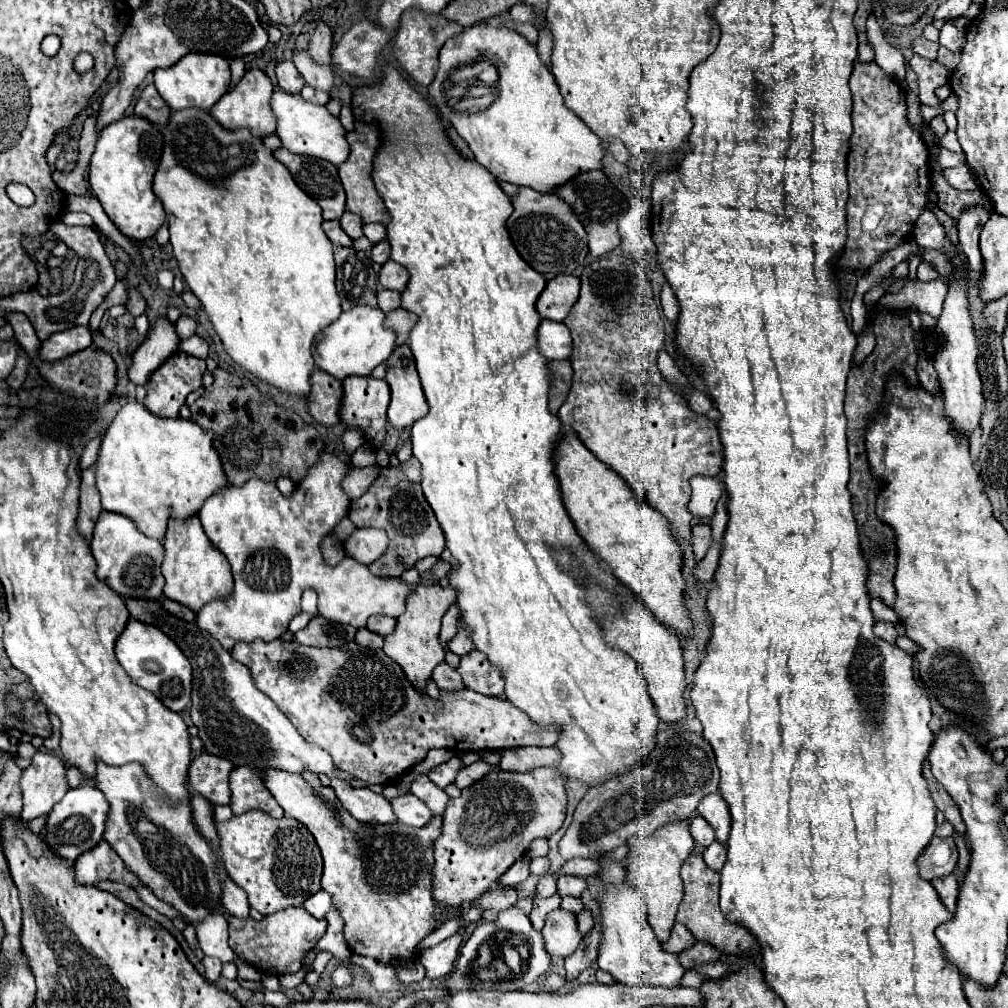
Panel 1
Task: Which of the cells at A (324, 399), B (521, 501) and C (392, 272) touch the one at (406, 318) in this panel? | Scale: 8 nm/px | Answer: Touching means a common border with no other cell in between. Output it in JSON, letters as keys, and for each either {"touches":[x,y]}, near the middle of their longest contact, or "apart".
{"A":"apart","B":{"touches":[414,324]},"C":"apart"}

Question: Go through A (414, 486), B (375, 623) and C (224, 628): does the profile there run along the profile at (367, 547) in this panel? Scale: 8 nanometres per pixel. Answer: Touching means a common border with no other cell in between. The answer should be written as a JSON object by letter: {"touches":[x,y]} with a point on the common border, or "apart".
{"A":{"touches":[386,535]},"B":"apart","C":{"touches":[356,560]}}

